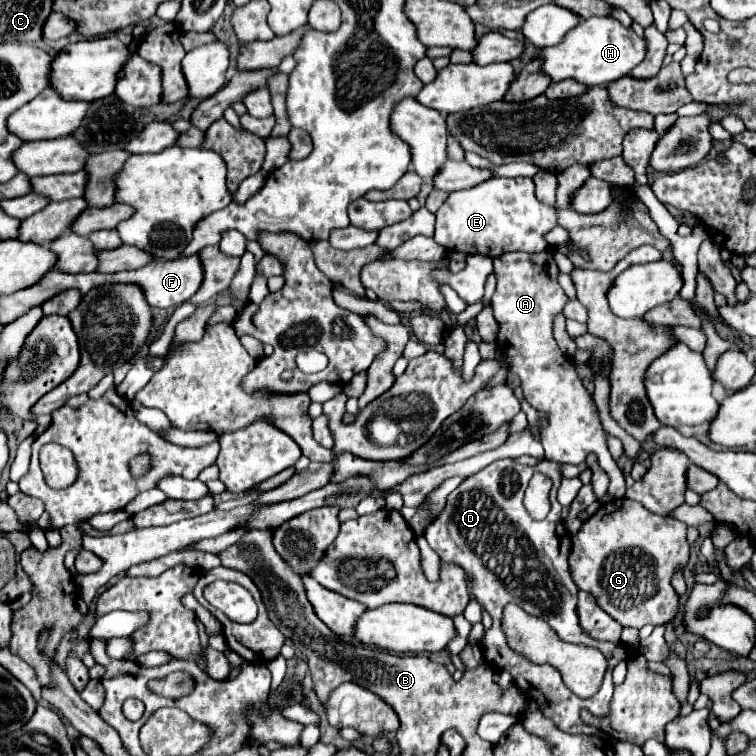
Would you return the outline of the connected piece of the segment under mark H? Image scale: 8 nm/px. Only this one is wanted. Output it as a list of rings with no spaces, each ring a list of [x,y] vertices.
[[[591,16],[581,20],[567,36],[543,50],[543,72],[549,74],[553,80],[563,78],[579,78],[585,86],[607,86],[613,80],[627,76],[637,64],[643,62],[647,54],[647,40],[637,36],[633,28],[623,26],[613,16]]]

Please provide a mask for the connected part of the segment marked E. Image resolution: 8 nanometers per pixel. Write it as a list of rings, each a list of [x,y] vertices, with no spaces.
[[[491,178],[479,186],[473,186],[469,190],[449,192],[449,198],[443,202],[443,206],[437,210],[437,222],[435,222],[435,242],[457,250],[463,254],[485,254],[489,258],[527,250],[527,252],[539,252],[545,250],[545,232],[553,230],[557,226],[557,208],[547,206],[535,198],[535,184],[533,178]]]

